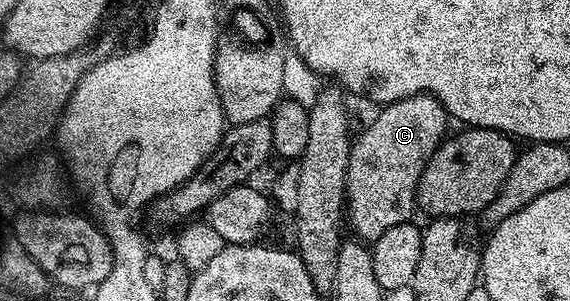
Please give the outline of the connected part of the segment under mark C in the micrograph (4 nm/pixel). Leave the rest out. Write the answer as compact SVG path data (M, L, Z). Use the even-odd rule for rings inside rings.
M413 95L395 103L385 104L382 111L362 131L362 136L353 140L350 160L346 170L346 201L344 219L355 236L362 241L379 239L392 225L411 222L410 214L416 211L418 183L426 168L426 162L434 150L447 138L448 116L442 103L434 95Z

